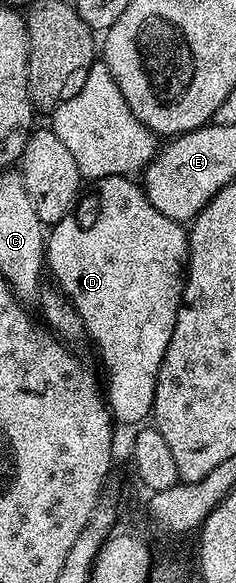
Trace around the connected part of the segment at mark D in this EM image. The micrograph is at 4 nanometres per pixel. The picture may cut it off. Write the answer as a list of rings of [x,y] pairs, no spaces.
[[[110,175],[98,180],[99,187],[99,212],[95,220],[88,227],[82,227],[75,220],[74,214],[69,214],[59,223],[50,228],[45,239],[45,267],[52,275],[54,286],[58,287],[69,302],[77,309],[81,317],[83,327],[87,330],[90,342],[99,350],[103,363],[107,366],[107,383],[105,379],[105,402],[111,412],[111,418],[116,424],[139,423],[143,418],[150,416],[155,410],[155,390],[157,389],[157,373],[161,369],[161,361],[165,357],[165,349],[169,349],[169,337],[173,337],[173,325],[177,321],[177,309],[183,296],[183,284],[185,282],[185,264],[187,262],[187,236],[184,224],[165,217],[165,213],[157,213],[153,205],[148,201],[147,194],[143,192],[142,186],[134,178],[125,175]]]

